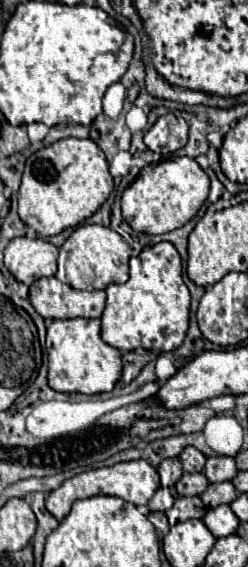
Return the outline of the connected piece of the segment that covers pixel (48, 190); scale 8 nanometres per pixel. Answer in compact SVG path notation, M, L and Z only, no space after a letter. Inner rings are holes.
M61 139L33 153L25 163L19 189L19 217L39 235L57 235L89 219L111 195L113 177L103 151L91 139Z

